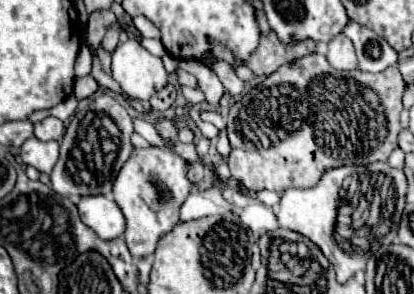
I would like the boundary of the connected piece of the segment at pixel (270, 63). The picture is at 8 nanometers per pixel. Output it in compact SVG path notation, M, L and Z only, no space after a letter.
M271 30L269 34L261 34L259 46L255 52L243 62L255 76L269 76L273 74L279 66L289 64L297 58L303 58L307 54L315 52L315 42L313 40L301 40L293 44L283 44L277 34Z

